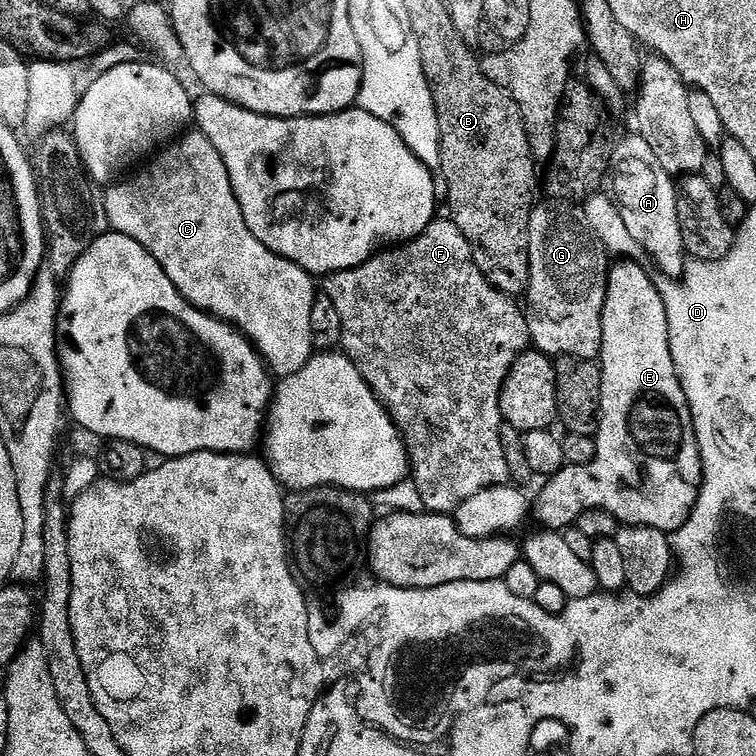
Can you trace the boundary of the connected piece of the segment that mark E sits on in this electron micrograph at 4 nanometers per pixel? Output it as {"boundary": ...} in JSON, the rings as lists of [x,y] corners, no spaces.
{"boundary":[[[632,258],[611,265],[608,274],[608,297],[602,314],[602,346],[598,363],[600,365],[600,414],[598,427],[594,432],[596,442],[596,457],[588,464],[577,464],[565,466],[558,474],[547,477],[543,481],[544,489],[534,496],[534,516],[540,519],[539,527],[549,532],[563,533],[571,529],[577,523],[581,514],[585,511],[608,511],[624,526],[635,526],[638,528],[657,528],[660,532],[674,533],[681,528],[685,522],[692,517],[692,511],[696,508],[696,500],[700,497],[701,485],[704,482],[704,467],[700,457],[700,447],[696,431],[692,425],[692,411],[686,402],[686,394],[682,390],[682,382],[674,370],[674,358],[670,354],[670,334],[668,333],[668,315],[664,305],[664,295],[660,293],[657,281],[648,277],[648,272],[637,261]]]}

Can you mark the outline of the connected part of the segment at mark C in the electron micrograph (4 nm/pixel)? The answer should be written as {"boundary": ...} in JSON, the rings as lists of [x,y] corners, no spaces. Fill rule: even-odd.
{"boundary":[[[192,130],[171,141],[148,163],[132,174],[137,176],[129,175],[124,178],[129,180],[121,179],[105,191],[109,191],[104,196],[107,227],[141,244],[195,308],[215,316],[217,320],[225,320],[244,333],[277,377],[283,378],[302,370],[314,355],[310,316],[318,295],[317,285],[316,288],[312,285],[313,277],[309,273],[303,272],[294,262],[274,254],[254,238],[242,218],[222,154],[214,150],[210,138],[206,138],[203,132]]]}

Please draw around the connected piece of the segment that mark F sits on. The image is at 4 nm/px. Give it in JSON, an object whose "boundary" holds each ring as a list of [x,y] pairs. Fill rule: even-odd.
{"boundary":[[[437,218],[432,221],[432,225],[423,232],[420,236],[417,236],[415,240],[409,240],[399,246],[389,247],[387,250],[381,250],[376,255],[371,256],[365,264],[359,264],[356,268],[350,270],[342,270],[341,272],[333,272],[322,280],[322,292],[323,295],[330,298],[330,302],[334,302],[334,306],[338,310],[339,316],[342,317],[342,352],[343,355],[347,356],[352,364],[360,371],[362,378],[369,386],[372,387],[372,392],[379,398],[380,403],[384,405],[389,416],[396,421],[396,429],[400,431],[400,437],[404,439],[404,446],[408,450],[408,463],[410,465],[410,476],[414,481],[416,479],[416,492],[420,495],[420,500],[425,504],[423,507],[432,514],[452,514],[455,513],[456,509],[462,506],[462,502],[466,502],[466,498],[474,498],[474,494],[478,494],[482,490],[487,488],[498,488],[509,483],[510,477],[508,475],[508,463],[506,462],[506,454],[502,450],[502,438],[500,437],[500,425],[502,423],[502,417],[500,414],[500,391],[502,386],[506,382],[508,377],[508,371],[512,369],[512,364],[517,358],[524,352],[529,351],[530,345],[532,344],[532,335],[528,329],[528,317],[525,309],[520,308],[513,297],[508,296],[505,292],[498,291],[493,284],[487,280],[484,276],[484,272],[476,265],[476,254],[472,247],[471,242],[468,241],[468,237],[462,234],[462,230],[458,225],[455,224],[451,218]]]}

